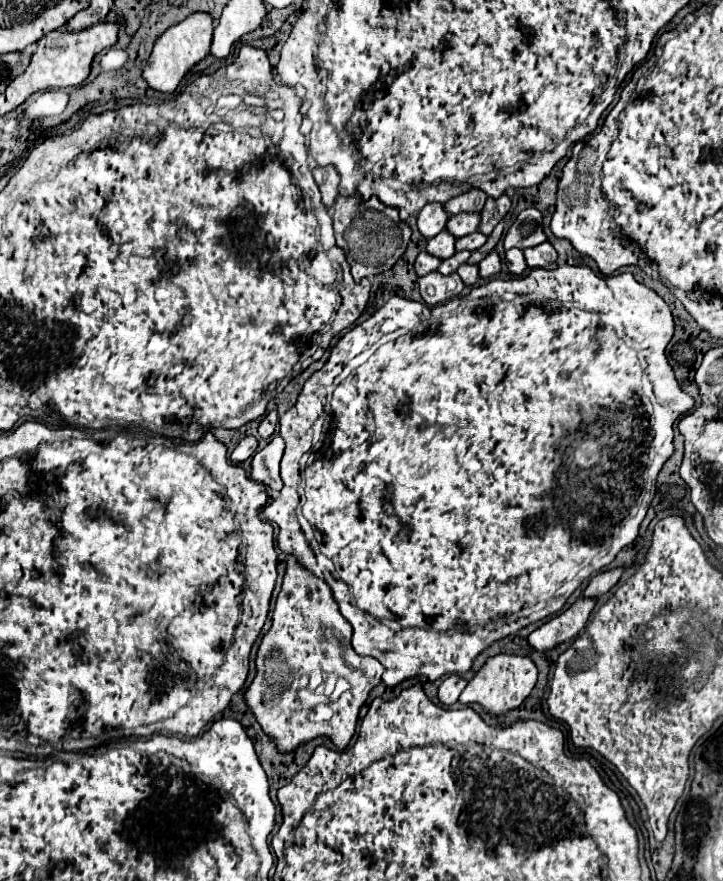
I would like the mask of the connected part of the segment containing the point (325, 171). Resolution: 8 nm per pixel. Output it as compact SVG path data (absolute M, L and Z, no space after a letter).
M318 166L312 170L320 192L322 192L322 202L330 208L338 196L338 182L340 182L340 174L336 172L334 166Z

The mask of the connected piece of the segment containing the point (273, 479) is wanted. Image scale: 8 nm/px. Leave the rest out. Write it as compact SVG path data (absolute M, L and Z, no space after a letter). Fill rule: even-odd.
M274 436L262 450L258 450L252 458L252 480L270 486L272 490L282 490L280 480L280 460L284 454L282 436Z

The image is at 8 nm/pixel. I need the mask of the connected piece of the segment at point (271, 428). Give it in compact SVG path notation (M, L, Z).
M272 410L272 412L268 412L268 414L262 418L262 422L260 422L260 426L258 426L258 434L260 434L262 438L270 438L270 436L276 432L276 424L278 424L278 412Z

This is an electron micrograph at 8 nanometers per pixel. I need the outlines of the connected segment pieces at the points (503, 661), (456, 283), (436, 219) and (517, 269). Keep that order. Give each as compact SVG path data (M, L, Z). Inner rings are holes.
M498 654L486 660L486 664L478 670L478 674L468 682L468 686L460 694L462 704L480 704L490 714L504 714L512 708L518 708L526 696L532 692L534 684L538 680L538 668L528 656L516 656L516 654Z
M430 272L418 282L420 282L420 294L428 306L436 306L450 298L456 298L464 290L462 278L456 272L448 276L442 276L440 272Z
M426 204L418 214L418 230L426 238L434 238L448 224L450 214L444 210L444 204Z
M510 248L506 250L506 262L508 262L508 270L512 274L522 274L526 272L528 264L526 264L526 258L524 258L524 252L520 248Z

